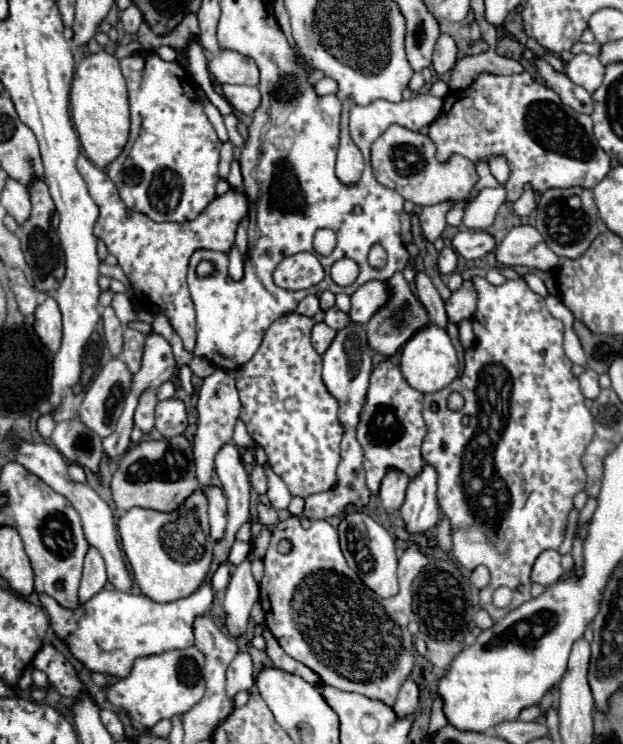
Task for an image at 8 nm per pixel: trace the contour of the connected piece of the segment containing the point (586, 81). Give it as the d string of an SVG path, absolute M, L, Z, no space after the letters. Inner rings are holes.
M578 53L570 63L566 63L564 71L576 85L584 87L588 93L594 93L604 79L604 65L598 57L592 57L588 53Z

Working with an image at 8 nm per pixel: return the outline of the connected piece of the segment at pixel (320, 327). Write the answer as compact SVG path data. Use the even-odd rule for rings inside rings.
M316 323L312 329L312 345L320 355L328 349L328 345L332 343L334 337L336 337L336 331L330 329L326 323Z

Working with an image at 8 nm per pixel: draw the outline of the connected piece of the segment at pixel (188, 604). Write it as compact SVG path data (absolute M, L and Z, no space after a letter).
M206 581L190 597L170 603L156 603L142 593L134 595L118 589L112 591L102 589L90 601L78 605L76 609L60 607L52 597L44 593L40 593L38 599L46 609L46 613L50 615L50 627L54 629L56 637L68 645L70 653L82 665L86 665L88 671L96 671L112 677L126 677L130 675L132 663L138 657L194 645L192 621L198 615L210 613L214 601L214 589L210 581Z

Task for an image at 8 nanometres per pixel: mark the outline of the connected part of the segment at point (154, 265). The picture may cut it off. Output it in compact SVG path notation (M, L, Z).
M84 153L78 157L78 171L88 185L90 197L100 207L100 217L94 225L94 235L102 239L108 247L108 253L118 259L118 265L124 269L126 277L134 287L134 297L140 307L150 313L164 313L176 333L184 341L184 349L192 351L196 343L196 313L194 303L190 303L190 291L186 285L186 271L190 255L200 247L212 247L216 251L230 251L234 245L236 227L242 217L248 215L248 199L244 193L228 191L222 197L216 197L196 219L184 223L156 223L144 213L130 211L118 195L116 185L106 175L104 169L98 169Z

